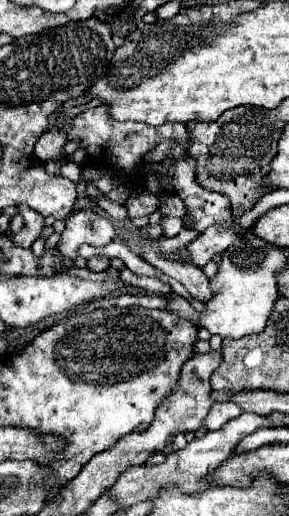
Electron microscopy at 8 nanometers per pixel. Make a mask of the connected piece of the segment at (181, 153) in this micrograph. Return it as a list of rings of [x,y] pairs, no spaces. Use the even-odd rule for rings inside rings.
[[[101,104],[95,108],[87,108],[73,118],[73,126],[71,130],[67,130],[67,142],[71,140],[79,142],[89,158],[105,160],[107,164],[123,170],[127,176],[132,176],[130,181],[140,178],[140,175],[133,174],[133,170],[141,170],[143,178],[149,174],[159,178],[167,176],[173,184],[173,194],[177,194],[185,204],[187,216],[191,218],[191,230],[201,234],[209,226],[215,226],[219,230],[235,228],[227,196],[205,190],[195,182],[195,160],[191,160],[187,154],[189,134],[185,124],[165,122],[163,126],[155,128],[141,122],[115,122],[113,118],[107,118],[107,106]]]

